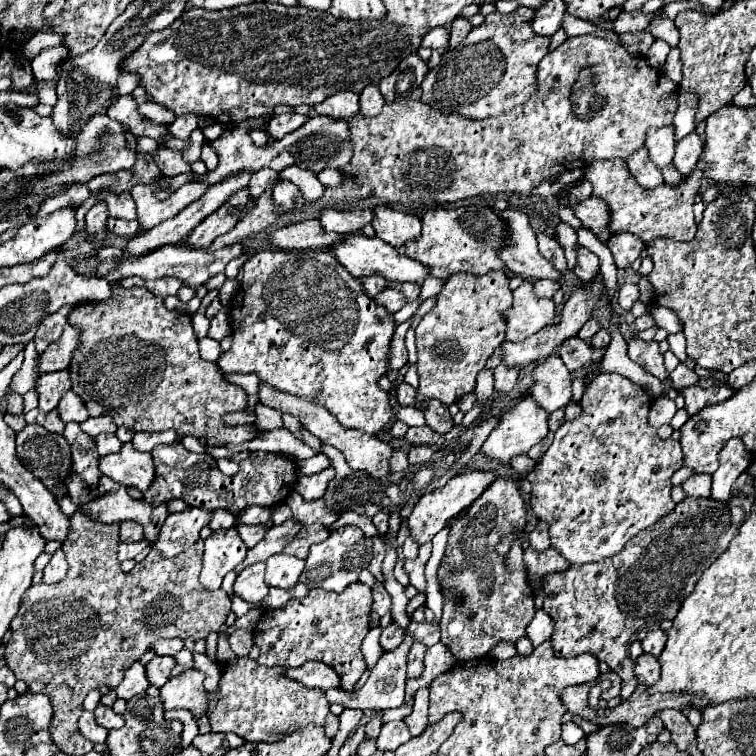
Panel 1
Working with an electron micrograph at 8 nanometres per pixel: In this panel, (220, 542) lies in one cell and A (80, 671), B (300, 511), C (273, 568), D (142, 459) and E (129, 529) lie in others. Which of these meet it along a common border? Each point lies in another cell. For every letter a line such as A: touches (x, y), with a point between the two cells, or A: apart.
A: touches (201, 570)
B: apart
C: apart
D: apart
E: apart

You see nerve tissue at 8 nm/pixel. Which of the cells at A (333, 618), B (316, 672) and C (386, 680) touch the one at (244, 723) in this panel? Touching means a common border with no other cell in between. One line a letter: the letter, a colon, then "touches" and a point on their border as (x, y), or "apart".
A: touches (270, 666)
B: touches (302, 683)
C: touches (326, 698)

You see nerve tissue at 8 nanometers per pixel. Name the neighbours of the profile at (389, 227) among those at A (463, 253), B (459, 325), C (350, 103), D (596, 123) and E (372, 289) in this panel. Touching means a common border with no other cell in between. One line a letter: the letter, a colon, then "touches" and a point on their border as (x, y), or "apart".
A: touches (419, 234)
B: apart
C: apart
D: touches (397, 209)
E: apart

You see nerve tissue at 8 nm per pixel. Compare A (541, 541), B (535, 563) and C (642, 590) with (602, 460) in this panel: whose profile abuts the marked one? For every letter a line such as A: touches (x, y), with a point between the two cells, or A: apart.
A: touches (548, 531)
B: touches (560, 555)
C: touches (626, 543)

